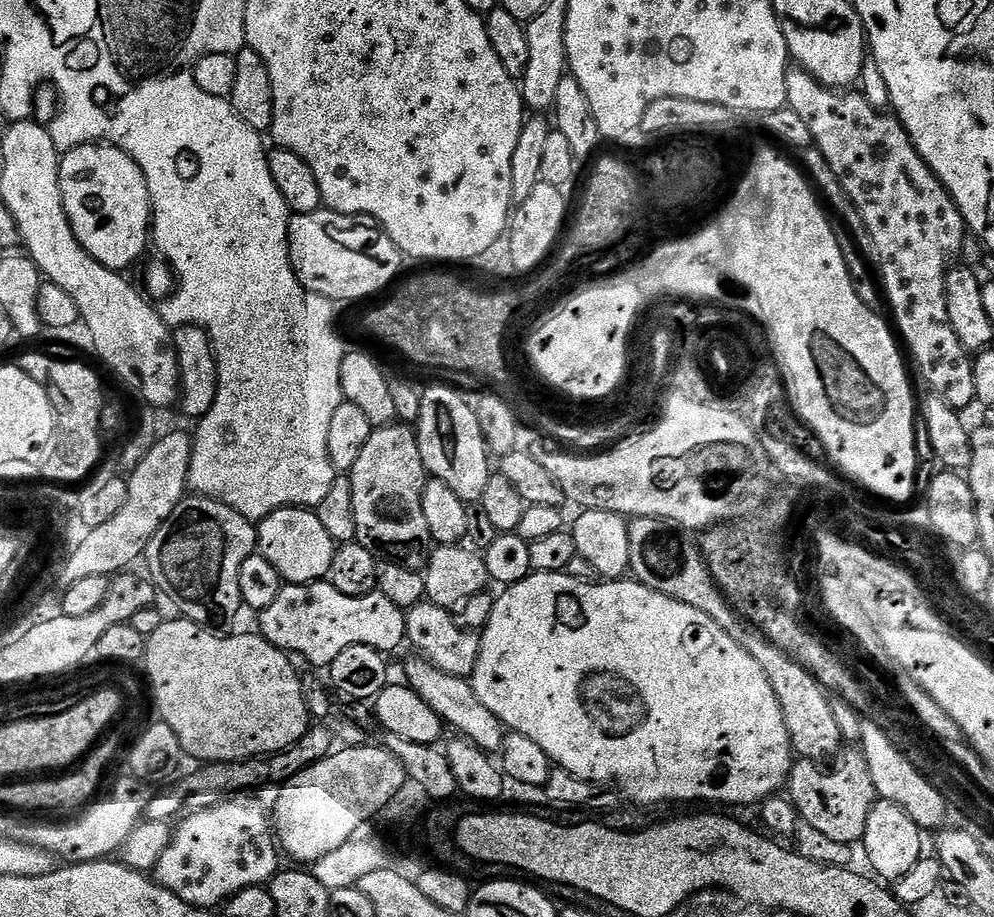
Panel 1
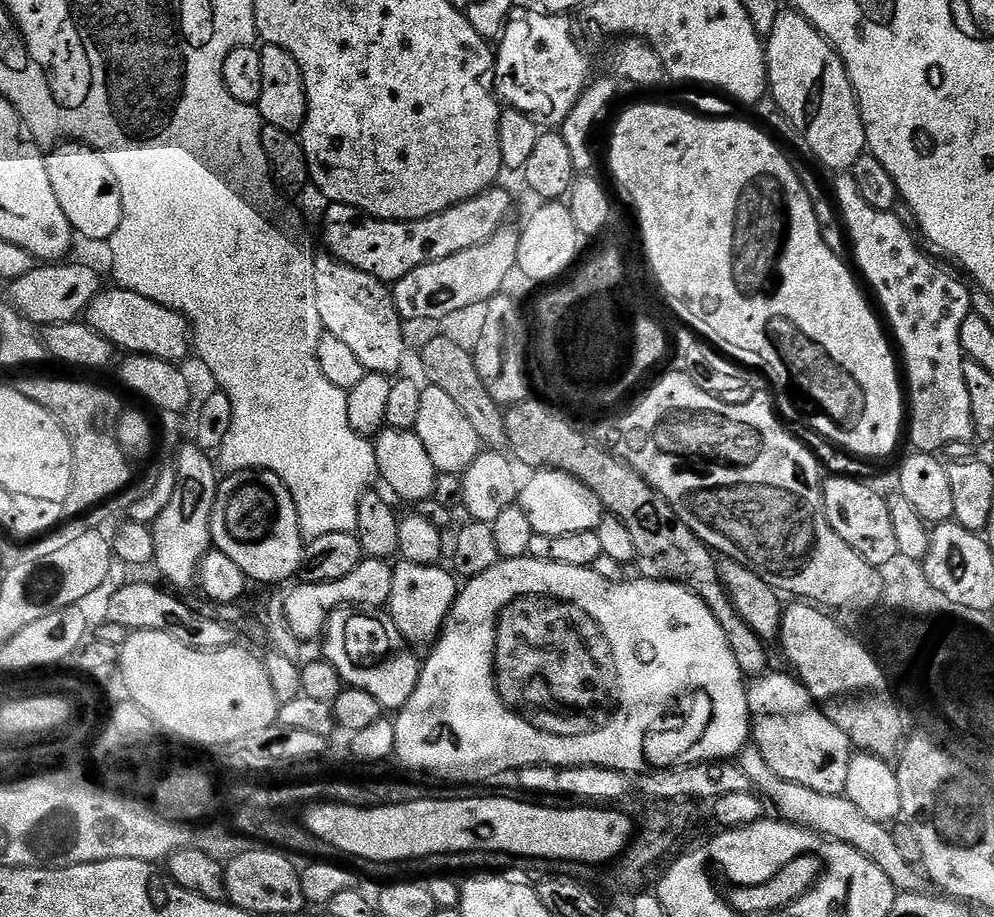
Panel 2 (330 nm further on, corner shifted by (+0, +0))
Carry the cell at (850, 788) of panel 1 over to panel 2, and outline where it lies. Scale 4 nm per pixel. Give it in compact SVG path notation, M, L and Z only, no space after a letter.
M772 670L753 679L747 689L748 714L752 717L750 736L758 750L762 750L766 766L770 766L778 778L798 786L810 786L810 790L818 790L818 794L844 795L853 746L846 734L830 722L799 679Z

